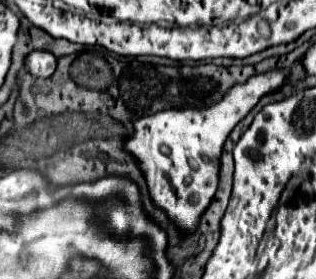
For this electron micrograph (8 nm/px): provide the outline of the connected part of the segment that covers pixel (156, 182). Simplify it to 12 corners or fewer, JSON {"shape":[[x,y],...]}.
{"shape":[[287,72],[205,110],[135,120],[125,148],[183,232],[217,190],[229,132]]}

